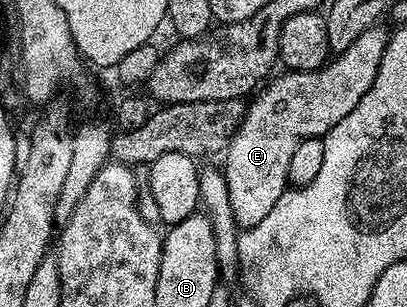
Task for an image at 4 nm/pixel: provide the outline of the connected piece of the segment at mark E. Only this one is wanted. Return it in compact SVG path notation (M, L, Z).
M378 24L367 28L367 32L363 32L359 40L355 40L355 44L351 44L351 48L340 51L320 70L289 70L281 75L278 73L270 77L252 95L239 128L233 133L233 138L223 151L223 169L231 196L231 208L235 212L238 227L259 224L259 220L263 220L263 216L267 216L267 212L275 208L275 200L279 200L279 196L283 196L283 192L290 185L289 169L291 156L295 156L295 148L299 148L303 140L321 138L328 134L331 128L335 128L335 124L339 124L339 120L343 120L343 116L347 116L347 112L351 112L351 108L355 108L355 104L359 104L359 100L363 100L363 96L367 96L371 84L375 84L383 52L389 43L390 31L384 30L383 27L384 25Z

